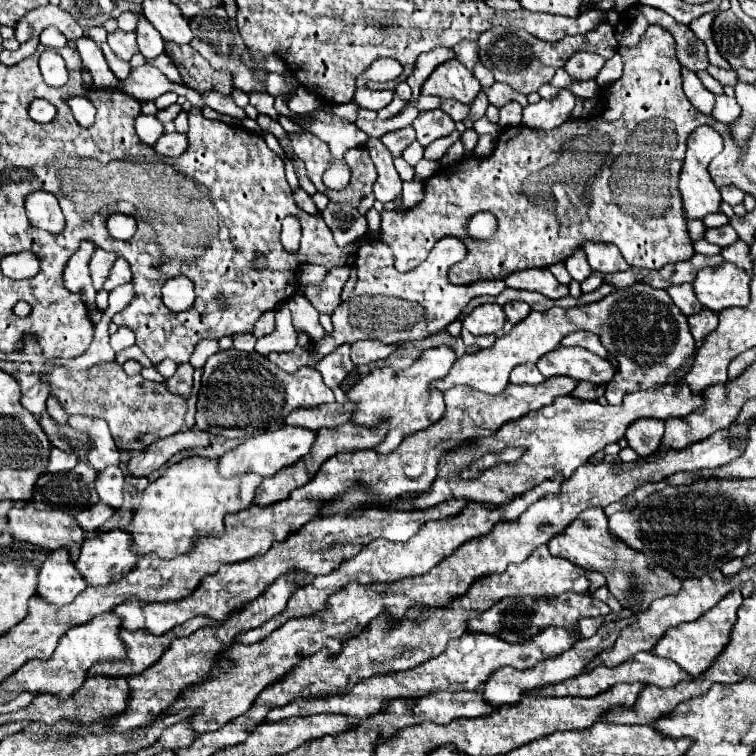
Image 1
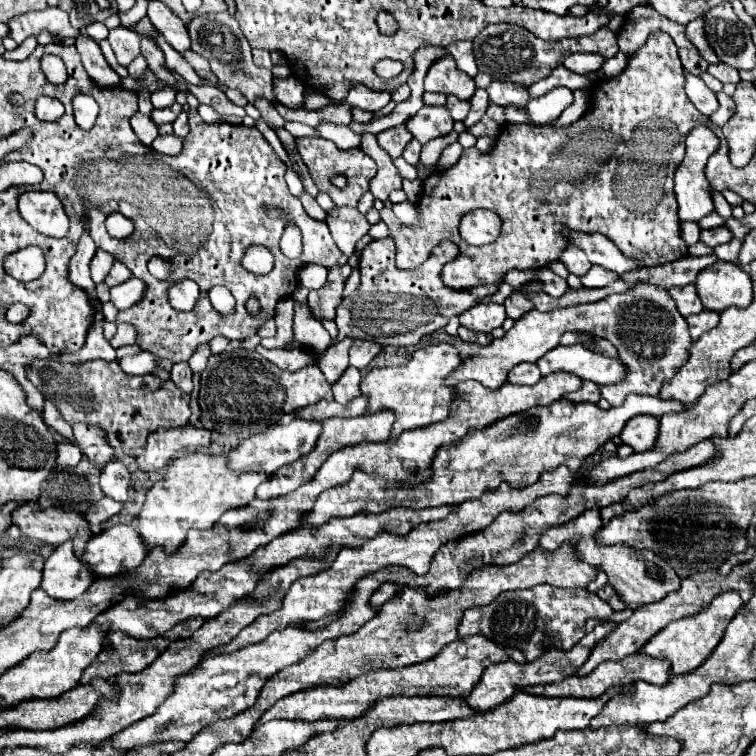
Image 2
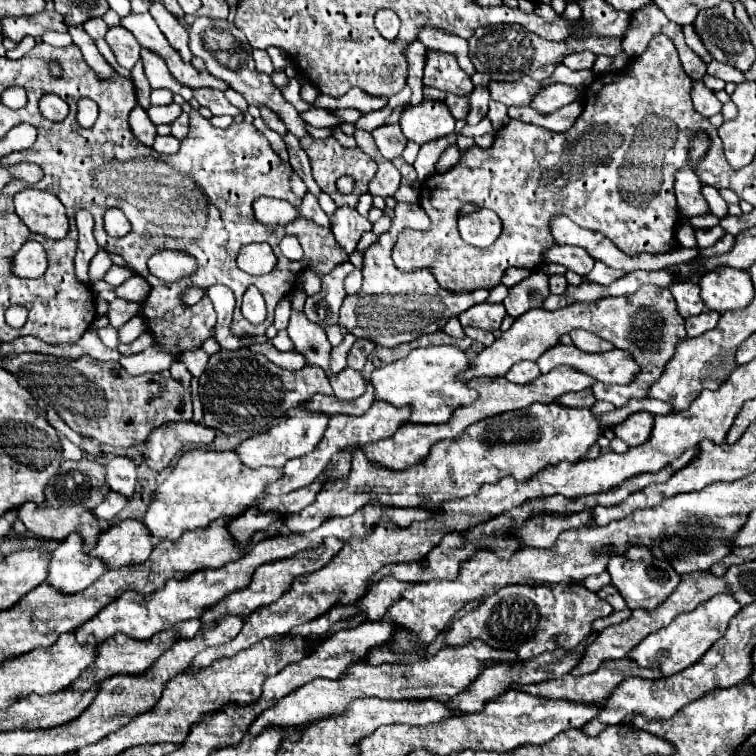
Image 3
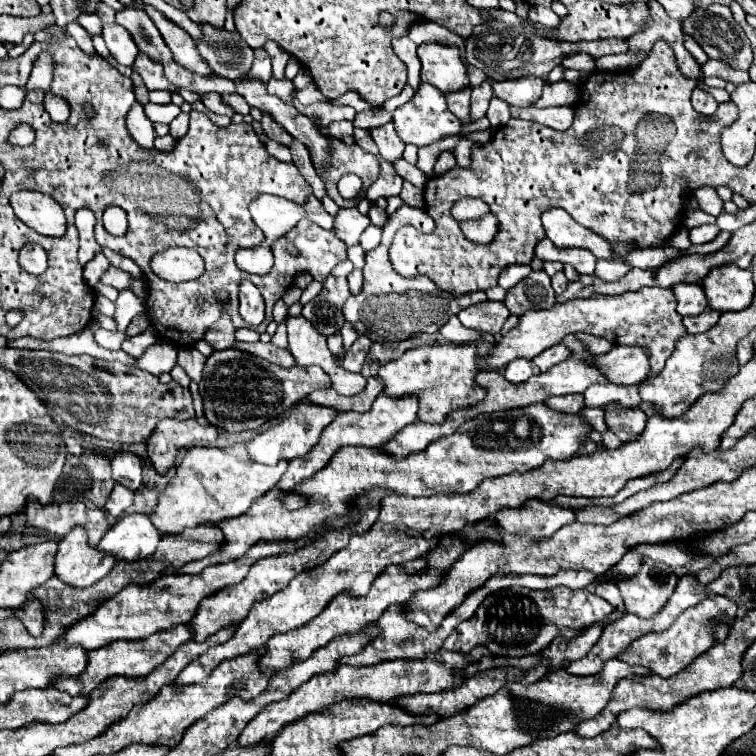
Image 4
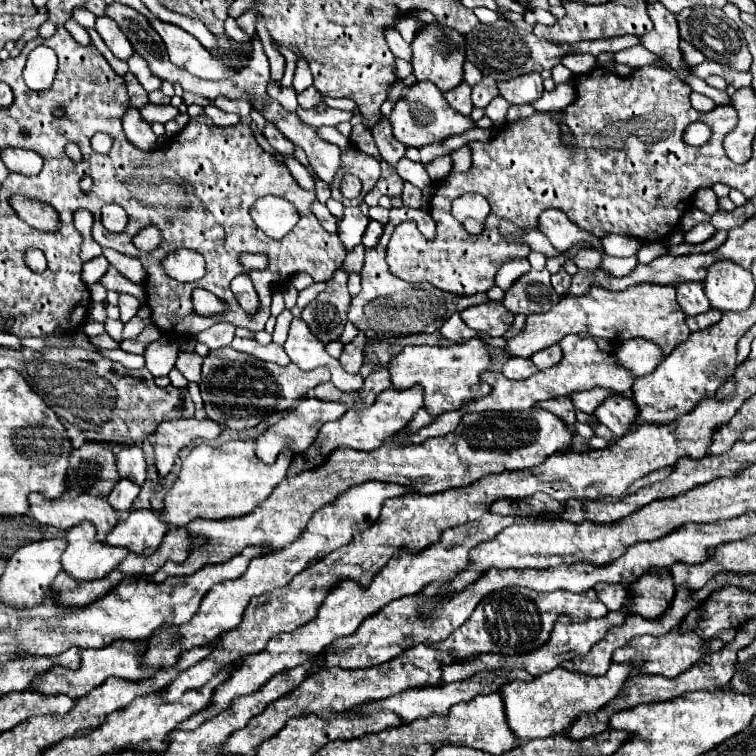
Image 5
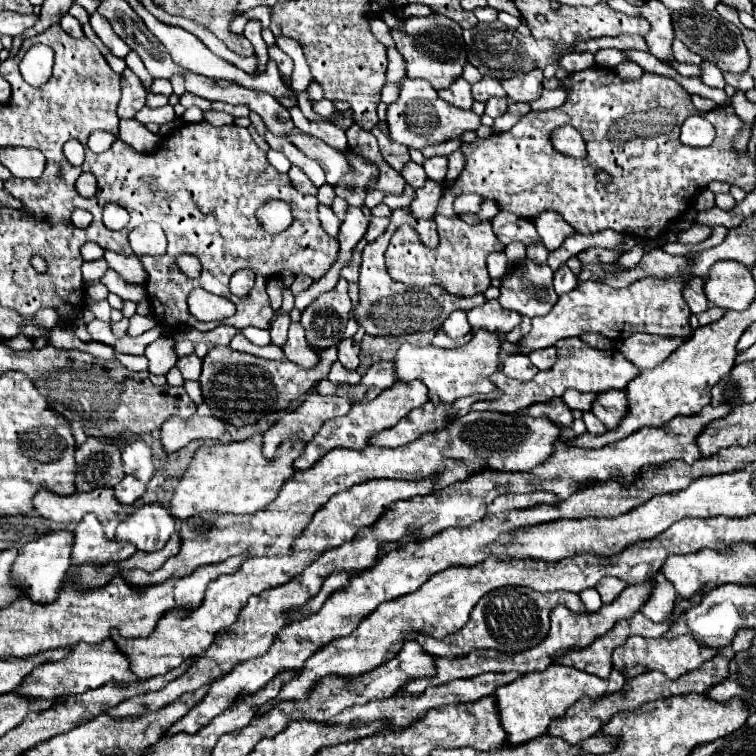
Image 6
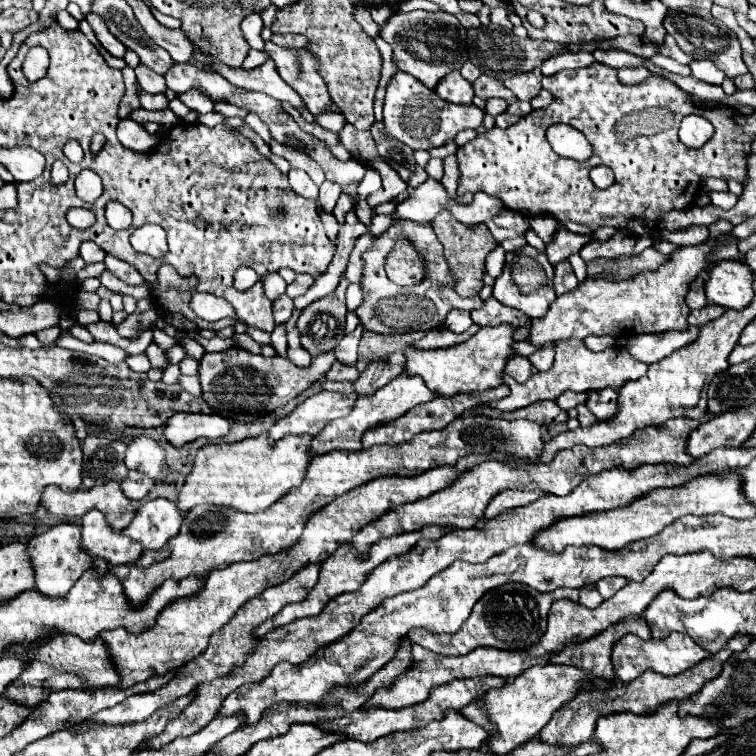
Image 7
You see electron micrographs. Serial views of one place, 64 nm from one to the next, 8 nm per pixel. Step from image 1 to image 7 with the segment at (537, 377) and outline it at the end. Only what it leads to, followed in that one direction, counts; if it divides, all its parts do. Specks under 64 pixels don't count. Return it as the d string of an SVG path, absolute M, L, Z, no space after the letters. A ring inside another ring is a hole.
M512 356L504 368L508 376L512 376L516 382L526 382L530 376L534 376L538 370L532 366L532 362L524 356Z

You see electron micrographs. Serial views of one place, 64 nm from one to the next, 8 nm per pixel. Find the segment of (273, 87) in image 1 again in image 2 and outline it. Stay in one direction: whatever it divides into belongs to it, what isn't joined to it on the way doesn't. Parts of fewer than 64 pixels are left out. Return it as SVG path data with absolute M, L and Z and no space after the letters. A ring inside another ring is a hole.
M288 76L284 80L274 78L274 92L286 108L296 110L302 106L302 82L298 78L294 76Z

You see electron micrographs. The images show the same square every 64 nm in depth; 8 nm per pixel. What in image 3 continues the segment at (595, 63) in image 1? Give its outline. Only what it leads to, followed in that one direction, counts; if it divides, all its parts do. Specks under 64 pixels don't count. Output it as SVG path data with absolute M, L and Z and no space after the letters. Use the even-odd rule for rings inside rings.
M576 52L564 58L564 66L568 66L570 70L588 70L594 66L594 60L596 56L592 52Z

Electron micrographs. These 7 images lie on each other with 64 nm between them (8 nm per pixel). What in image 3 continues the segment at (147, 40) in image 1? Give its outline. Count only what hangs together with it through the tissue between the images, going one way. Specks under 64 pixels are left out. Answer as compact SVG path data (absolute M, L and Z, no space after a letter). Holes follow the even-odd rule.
M142 48L140 52L140 58L142 64L144 64L144 72L146 72L146 78L150 82L152 88L166 88L166 90L172 90L174 94L180 94L185 101L190 101L193 98L192 89L178 84L172 74L168 72L164 60L156 54L152 54L150 50Z

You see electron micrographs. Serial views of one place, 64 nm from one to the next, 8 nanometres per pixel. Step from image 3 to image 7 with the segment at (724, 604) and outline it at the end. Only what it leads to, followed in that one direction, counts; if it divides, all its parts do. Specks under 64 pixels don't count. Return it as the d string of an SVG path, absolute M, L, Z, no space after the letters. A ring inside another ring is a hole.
M672 632L668 638L660 638L660 640L656 640L656 638L642 640L638 636L626 634L612 648L614 674L620 682L630 682L630 680L638 678L648 668L652 668L660 674L666 674L666 676L674 676L674 674L680 674L680 672L692 668L694 664L698 664L700 660L704 660L708 656L710 654L704 652L704 648L700 648L698 644L694 644L694 640L688 634L678 634L678 632Z

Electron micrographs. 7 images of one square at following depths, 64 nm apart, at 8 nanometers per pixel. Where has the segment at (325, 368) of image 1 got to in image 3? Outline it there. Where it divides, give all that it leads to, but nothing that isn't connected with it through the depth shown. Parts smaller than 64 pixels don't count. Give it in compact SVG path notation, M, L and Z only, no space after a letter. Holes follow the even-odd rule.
M346 330L342 344L332 348L332 352L330 352L330 370L332 370L332 374L338 374L340 370L346 368L346 356L348 356L348 350L352 348L354 340L356 340L356 336Z

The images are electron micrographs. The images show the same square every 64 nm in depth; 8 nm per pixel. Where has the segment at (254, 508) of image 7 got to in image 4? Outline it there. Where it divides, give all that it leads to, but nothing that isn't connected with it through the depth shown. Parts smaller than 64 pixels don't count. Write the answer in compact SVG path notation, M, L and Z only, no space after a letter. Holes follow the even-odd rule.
M234 444L230 448L204 448L196 446L184 454L176 466L176 476L168 488L160 494L154 510L152 524L162 534L178 534L184 528L194 528L204 522L220 522L236 518L268 490L272 490L288 468L288 460L280 460L276 466L264 466L248 460L246 444Z

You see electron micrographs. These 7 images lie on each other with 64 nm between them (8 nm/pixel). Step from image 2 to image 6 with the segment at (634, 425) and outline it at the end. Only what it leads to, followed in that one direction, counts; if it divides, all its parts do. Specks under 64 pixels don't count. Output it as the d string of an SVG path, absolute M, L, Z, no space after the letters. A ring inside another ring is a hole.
M604 392L598 394L594 404L592 404L592 414L606 424L606 428L616 428L620 418L626 414L628 404L626 404L626 392Z

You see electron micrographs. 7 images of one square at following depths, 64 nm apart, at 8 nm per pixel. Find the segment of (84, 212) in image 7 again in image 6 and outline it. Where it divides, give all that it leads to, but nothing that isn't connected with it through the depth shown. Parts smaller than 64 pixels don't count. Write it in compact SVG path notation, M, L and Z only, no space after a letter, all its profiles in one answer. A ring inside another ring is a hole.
M74 210L72 212L72 224L78 228L86 228L92 222L92 214L88 210Z

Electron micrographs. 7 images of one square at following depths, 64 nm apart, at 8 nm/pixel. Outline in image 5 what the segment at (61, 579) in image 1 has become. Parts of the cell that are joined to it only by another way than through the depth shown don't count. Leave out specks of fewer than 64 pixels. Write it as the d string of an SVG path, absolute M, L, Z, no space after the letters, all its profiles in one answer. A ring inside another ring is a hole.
M80 522L66 532L68 548L62 554L62 566L74 578L94 580L114 570L130 552L126 548L108 548L98 540L92 522Z

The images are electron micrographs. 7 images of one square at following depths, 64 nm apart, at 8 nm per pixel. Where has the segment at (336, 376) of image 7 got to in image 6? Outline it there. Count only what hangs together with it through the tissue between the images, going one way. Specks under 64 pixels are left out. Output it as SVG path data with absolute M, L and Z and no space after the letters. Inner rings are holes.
M339 361L332 364L328 379L336 384L358 384L360 374L358 372L348 372Z

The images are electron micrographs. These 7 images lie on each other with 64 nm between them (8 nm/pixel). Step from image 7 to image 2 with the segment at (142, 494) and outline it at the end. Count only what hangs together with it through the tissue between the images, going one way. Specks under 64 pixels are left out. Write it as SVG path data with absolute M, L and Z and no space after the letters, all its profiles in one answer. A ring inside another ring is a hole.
M106 496L106 498L98 500L96 504L92 504L92 506L84 512L84 516L86 516L86 520L88 520L92 526L96 526L96 524L102 524L102 522L110 520L110 518L116 516L120 510L122 510L122 502L116 502L116 500L112 500L112 498Z

